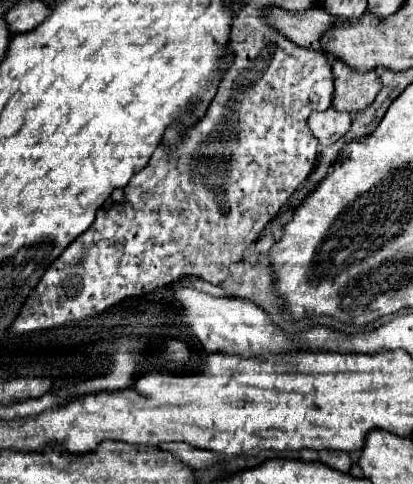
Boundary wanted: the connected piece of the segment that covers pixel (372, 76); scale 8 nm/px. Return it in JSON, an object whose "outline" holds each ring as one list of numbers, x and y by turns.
{"outline":[[335,60,333,64,335,76,335,98,333,108,343,112,357,112,367,108,377,92,381,90,381,80,377,82,377,72,355,72,345,62]]}

